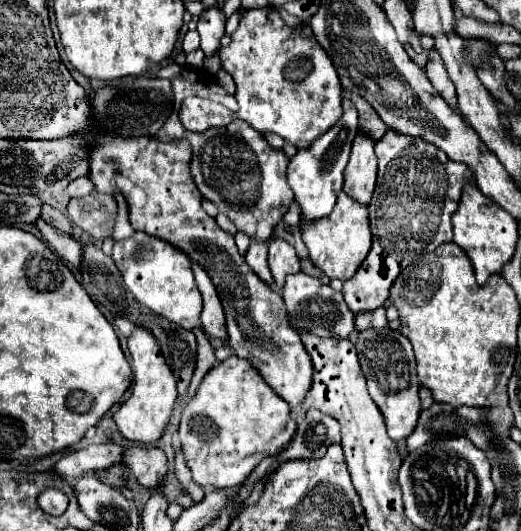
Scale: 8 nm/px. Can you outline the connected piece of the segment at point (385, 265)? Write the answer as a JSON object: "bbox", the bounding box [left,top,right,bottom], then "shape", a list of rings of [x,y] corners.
{"bbox":[342,131,474,313],"shape":[[[386,131],[376,143],[378,181],[368,205],[372,227],[372,249],[360,269],[342,287],[344,299],[352,313],[372,311],[390,295],[394,279],[408,267],[424,245],[452,241],[450,215],[456,211],[464,179],[474,179],[464,163],[448,161],[448,157],[424,139]]]}

